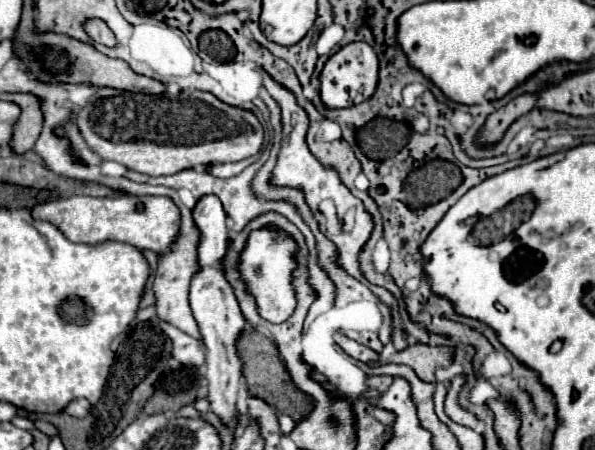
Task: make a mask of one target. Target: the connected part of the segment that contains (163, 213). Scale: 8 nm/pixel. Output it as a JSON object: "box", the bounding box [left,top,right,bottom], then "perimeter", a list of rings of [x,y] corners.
{"box":[31,194,179,254],"perimeter":[[[119,194],[111,198],[91,198],[91,196],[67,196],[39,202],[31,208],[35,220],[47,220],[55,224],[63,236],[71,242],[97,244],[105,240],[117,240],[133,244],[135,248],[149,248],[157,254],[163,254],[171,248],[177,228],[179,228],[179,210],[169,198],[157,196],[129,196]]]}

